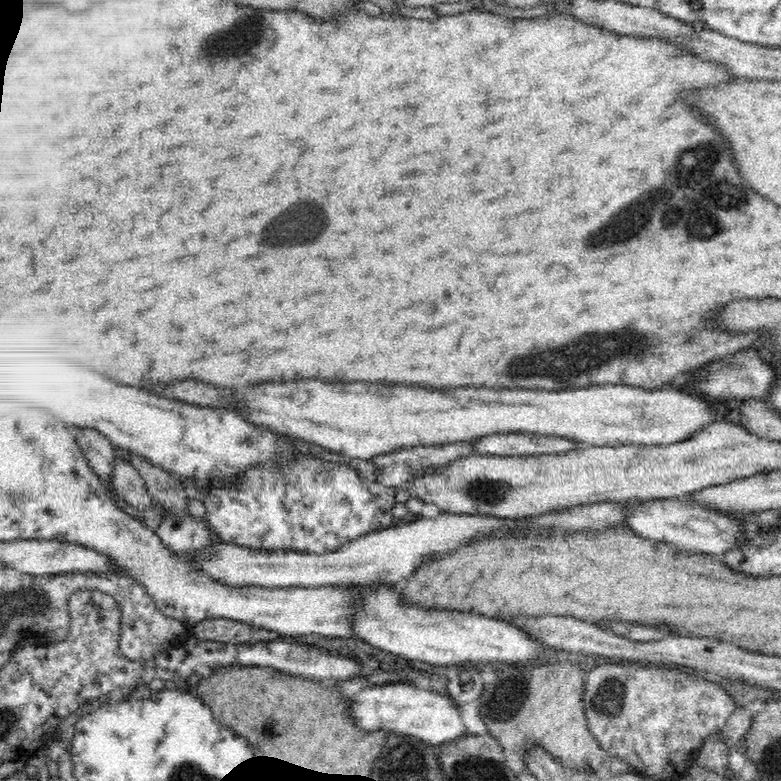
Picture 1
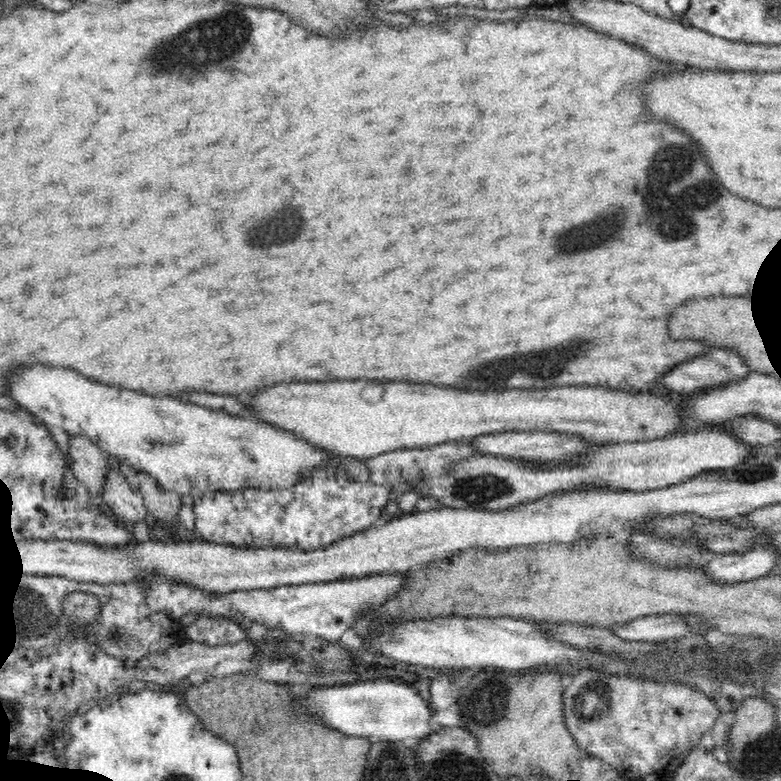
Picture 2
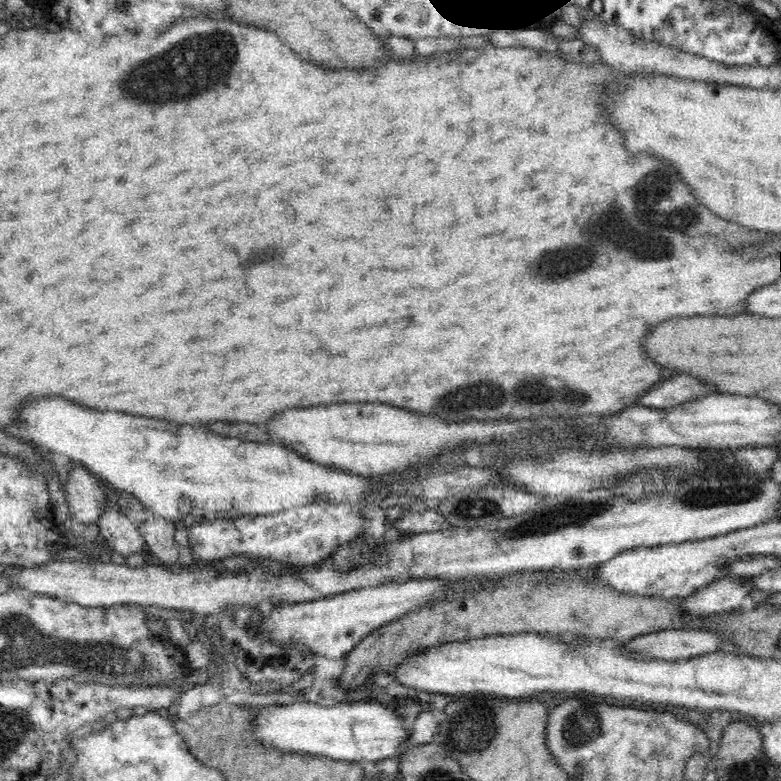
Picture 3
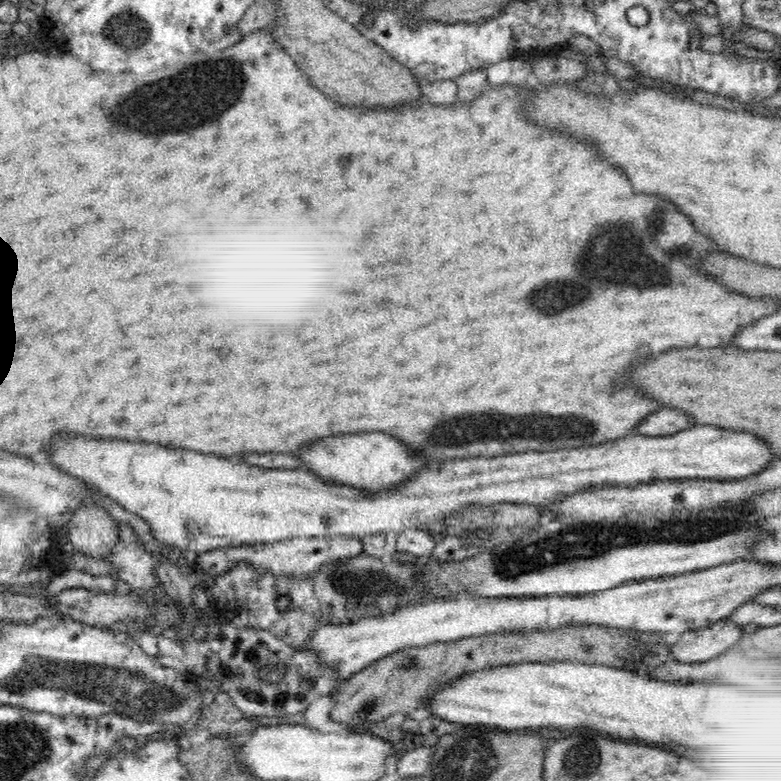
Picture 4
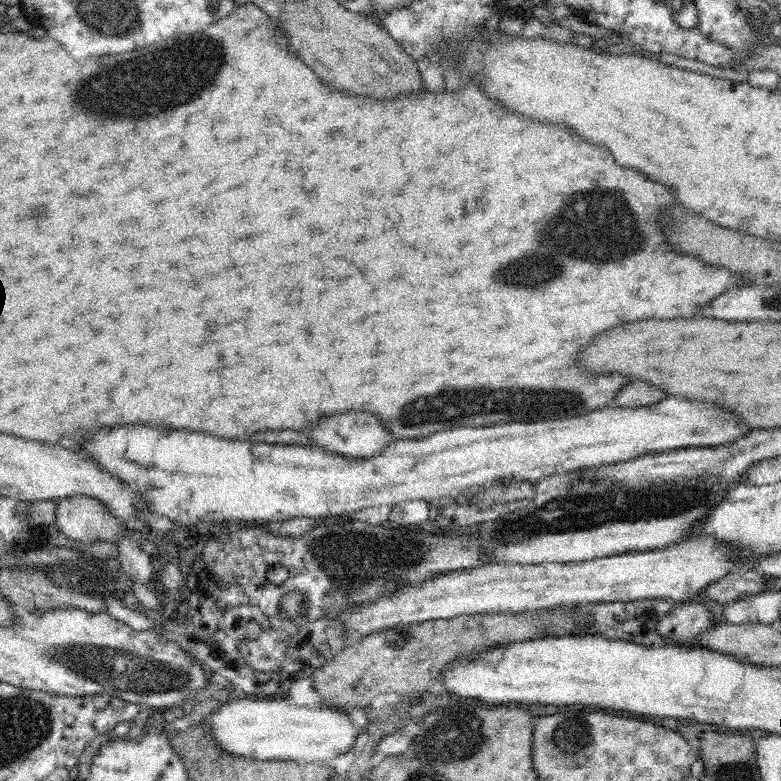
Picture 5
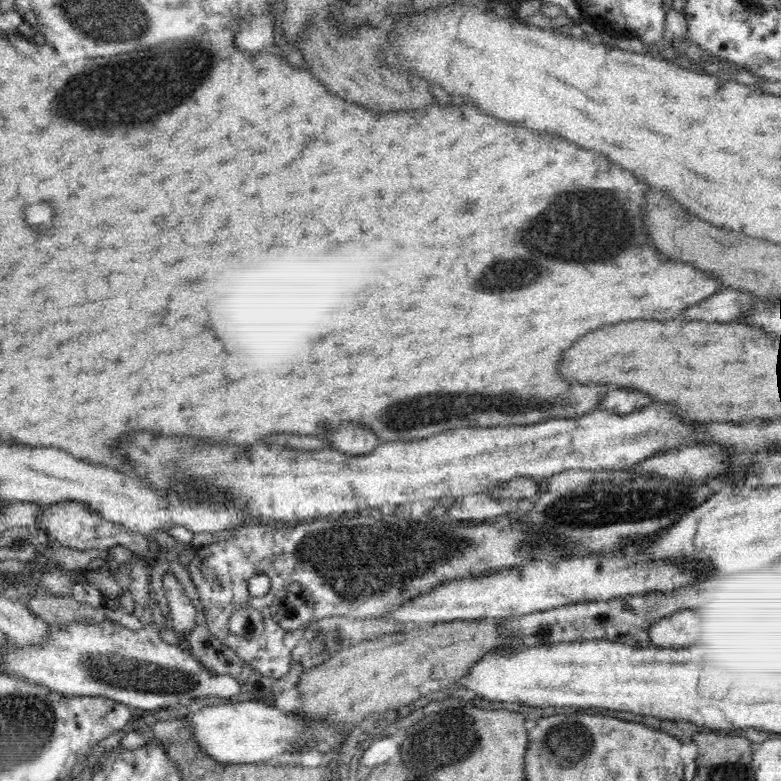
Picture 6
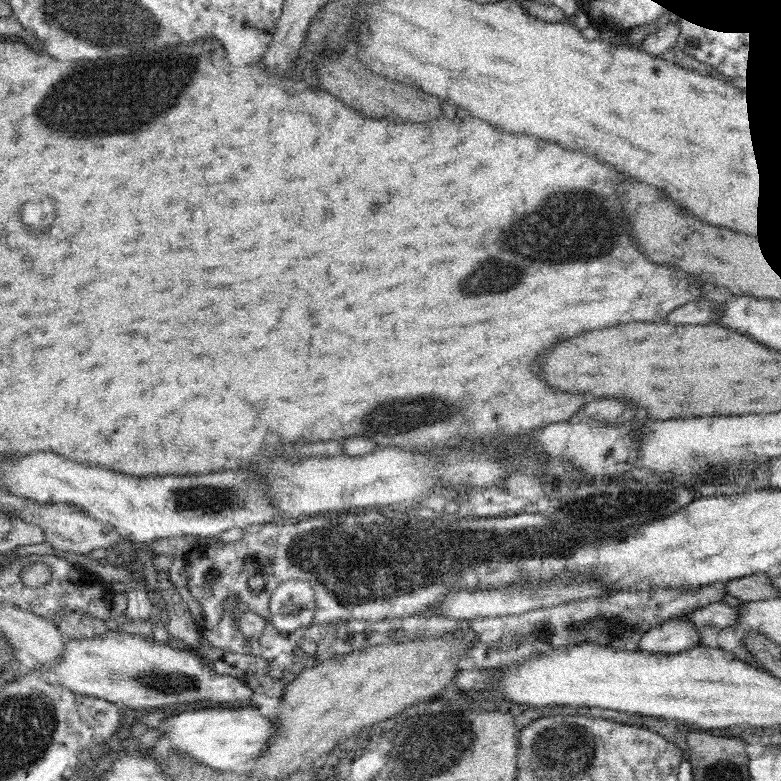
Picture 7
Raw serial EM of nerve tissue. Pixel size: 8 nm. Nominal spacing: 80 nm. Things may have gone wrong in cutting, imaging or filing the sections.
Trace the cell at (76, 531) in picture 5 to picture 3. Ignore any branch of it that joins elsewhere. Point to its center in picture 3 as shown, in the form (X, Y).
(86, 501)

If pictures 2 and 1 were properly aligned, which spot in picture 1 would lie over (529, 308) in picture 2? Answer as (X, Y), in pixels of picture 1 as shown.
(542, 310)

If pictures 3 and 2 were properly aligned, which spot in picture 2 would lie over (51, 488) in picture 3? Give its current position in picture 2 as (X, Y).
(58, 467)

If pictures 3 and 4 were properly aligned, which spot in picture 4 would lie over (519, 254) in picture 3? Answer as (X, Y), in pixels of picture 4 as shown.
(530, 283)

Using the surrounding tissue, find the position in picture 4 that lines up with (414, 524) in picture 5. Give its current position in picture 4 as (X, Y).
(421, 551)

